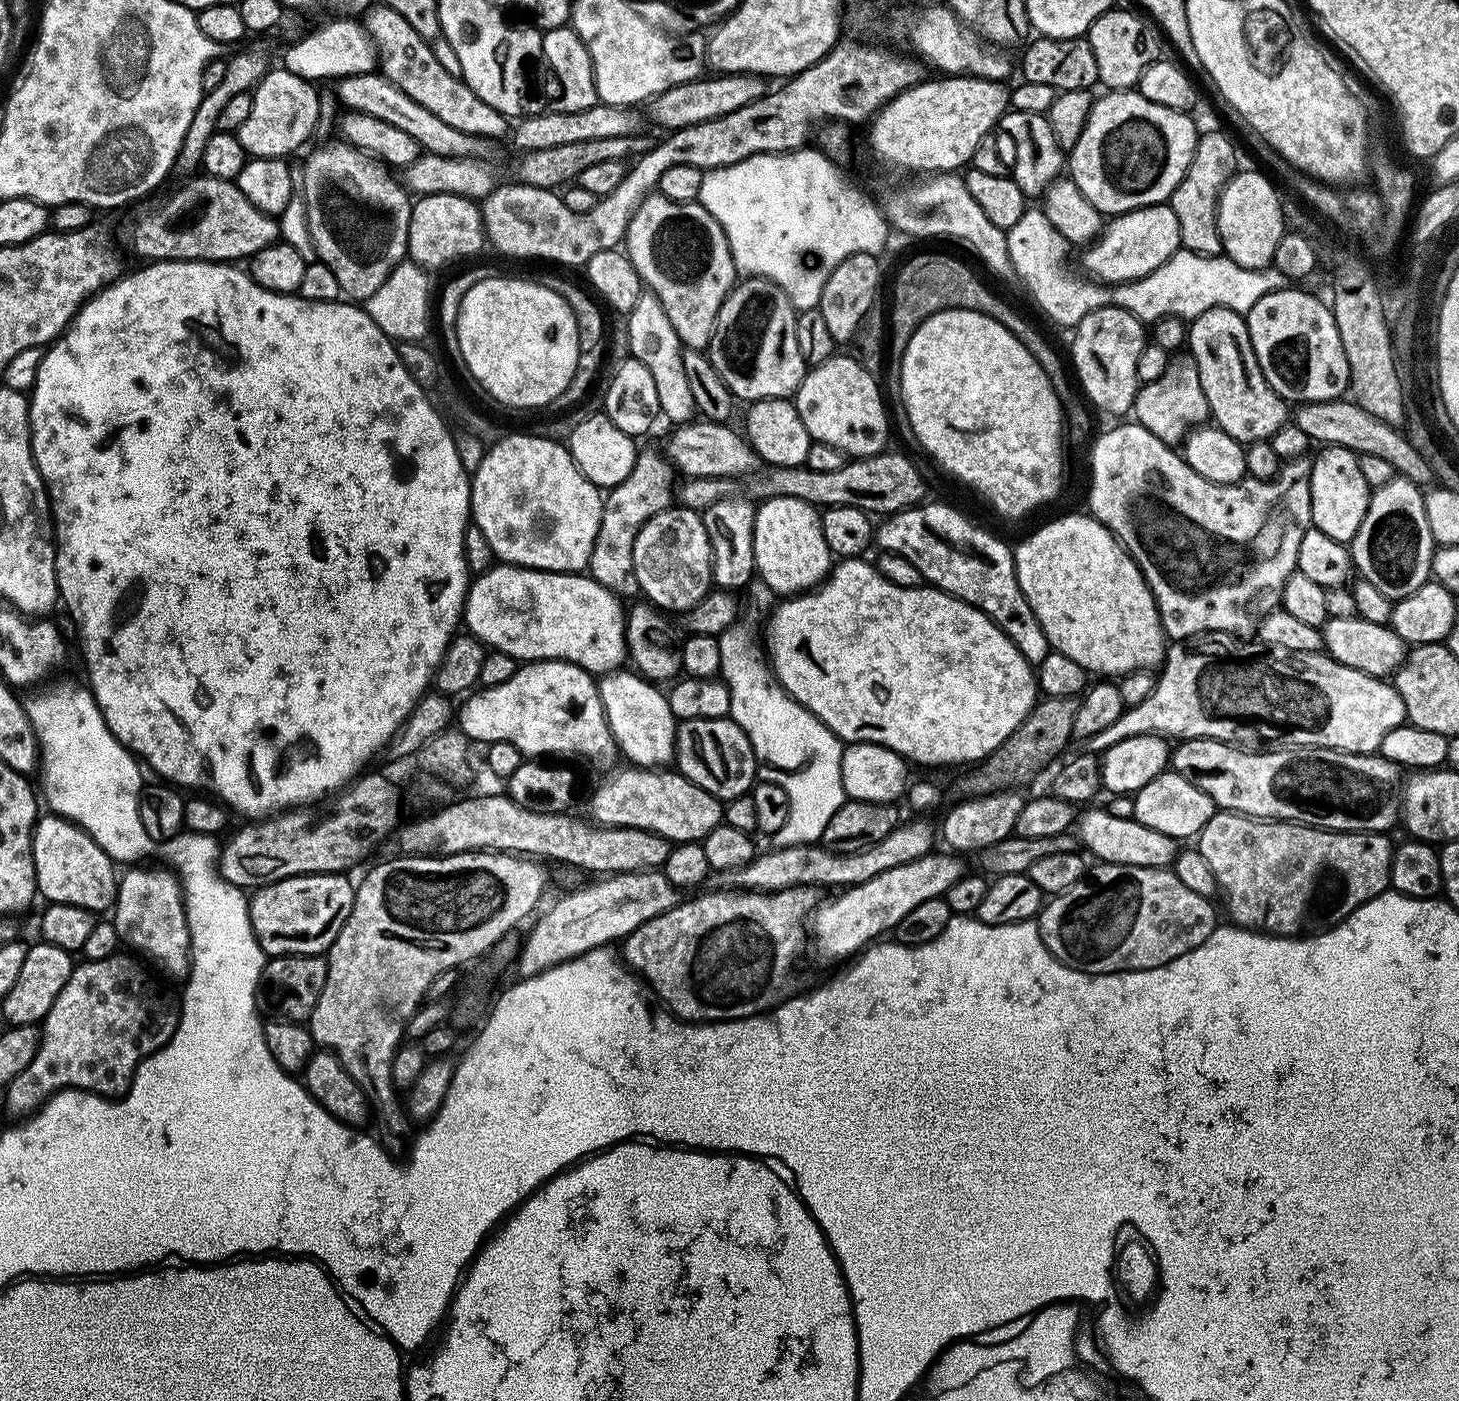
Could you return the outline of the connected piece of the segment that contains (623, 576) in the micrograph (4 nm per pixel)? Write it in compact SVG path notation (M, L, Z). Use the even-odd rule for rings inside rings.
M637 451L634 470L630 470L630 474L618 486L607 489L604 496L602 522L598 526L598 538L590 554L587 575L621 598L641 595L640 583L634 575L634 538L654 514L673 507L677 484L678 473L663 451Z

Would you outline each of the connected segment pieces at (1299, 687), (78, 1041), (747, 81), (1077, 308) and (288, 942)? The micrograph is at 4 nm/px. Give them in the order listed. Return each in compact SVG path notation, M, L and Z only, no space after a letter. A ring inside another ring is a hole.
M1204 632L1200 636L1189 636L1186 640L1178 640L1169 643L1166 655L1162 661L1162 667L1156 676L1154 690L1140 704L1125 707L1124 712L1118 718L1118 722L1110 722L1102 730L1098 730L1093 736L1087 737L1087 751L1093 754L1103 754L1108 748L1123 739L1134 738L1138 735L1161 736L1171 738L1176 736L1177 741L1182 740L1221 740L1224 744L1234 744L1245 750L1279 750L1281 748L1333 748L1339 752L1357 752L1363 756L1379 753L1382 738L1390 734L1390 730L1405 723L1404 703L1396 688L1387 679L1378 676L1368 676L1362 670L1354 670L1350 666L1342 666L1323 651L1319 652L1295 652L1285 648L1269 646L1263 642L1251 644L1248 638L1241 638L1236 634L1224 634L1218 639L1215 632Z
M117 954L101 960L84 960L77 963L70 974L70 982L62 986L62 994L54 998L50 1014L42 1021L40 1049L34 1054L34 1062L6 1085L8 1108L12 1112L31 1114L49 1098L66 1088L78 1088L81 1092L94 1092L97 1096L119 1098L132 1085L136 1067L145 1056L151 1056L176 1033L180 1021L181 1001L172 992L167 992L135 955Z
M708 74L698 80L682 82L651 101L652 116L664 127L675 130L713 120L734 110L742 110L751 100L760 100L766 94L765 81L751 74Z
M1040 210L1026 211L1024 217L1011 228L1010 251L1013 265L1024 264L1024 284L1032 291L1037 306L1050 319L1057 320L1060 324L1069 324L1069 326L1079 324L1081 318L1088 312L1109 306L1126 310L1145 322L1157 322L1167 316L1177 316L1188 322L1211 308L1229 308L1235 312L1247 314L1254 306L1254 302L1258 302L1258 298L1266 298L1266 294L1277 292L1286 284L1283 274L1277 268L1271 266L1247 268L1246 266L1238 266L1238 262L1234 262L1229 256L1223 254L1203 256L1182 247L1177 248L1173 256L1166 258L1166 262L1162 262L1162 266L1158 266L1158 270L1154 270L1142 278L1127 280L1124 284L1111 286L1096 283L1085 278L1079 271L1076 273L1068 269L1068 264L1064 259L1068 256L1070 245L1062 238L1062 234L1058 234L1058 230L1054 230L1054 226L1050 226L1050 218L1046 218L1043 211Z
M316 873L314 875L291 876L288 879L279 880L276 883L267 884L265 887L257 889L249 899L248 913L251 918L251 928L255 932L256 941L265 952L267 957L273 956L314 956L325 953L333 944L334 938L341 932L342 926L350 916L350 910L353 909L354 898L356 897L355 883L348 880L348 876L343 873Z

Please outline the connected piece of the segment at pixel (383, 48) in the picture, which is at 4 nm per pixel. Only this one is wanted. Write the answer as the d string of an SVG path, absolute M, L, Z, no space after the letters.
M387 2L373 3L363 13L362 23L376 45L379 71L391 84L398 86L402 94L410 94L418 106L426 106L426 110L442 118L446 126L454 126L454 130L465 132L467 136L489 138L509 131L510 124L506 117L494 110L494 106L486 106L486 102L482 102L482 98L478 98L478 94L474 94L474 90L470 90L460 76L450 74L450 70L434 58L434 50L424 41L422 34L418 34L418 30L414 30L414 26L398 14L398 10L391 8Z

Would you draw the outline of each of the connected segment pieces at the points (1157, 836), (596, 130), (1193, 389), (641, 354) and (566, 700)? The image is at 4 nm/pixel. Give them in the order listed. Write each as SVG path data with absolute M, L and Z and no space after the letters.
M1089 807L1079 815L1076 823L1076 836L1081 845L1096 855L1101 863L1146 866L1147 868L1169 867L1176 859L1180 849L1175 837L1150 830L1135 818L1117 818L1106 808Z
M597 102L586 110L573 112L557 112L545 110L537 116L526 116L517 119L511 133L512 144L517 153L533 152L534 150L550 150L554 146L566 146L570 142L594 142L598 138L622 138L623 136L639 136L644 120L635 107L610 106Z
M1191 354L1180 355L1169 359L1162 378L1154 378L1154 382L1137 387L1136 401L1132 404L1135 423L1150 430L1154 438L1162 438L1162 442L1173 446L1179 445L1191 429L1203 425L1210 416L1198 374L1198 362Z
M641 291L638 302L634 302L634 310L627 313L626 320L631 359L642 362L642 366L646 366L654 377L663 419L673 420L671 423L676 426L689 423L697 415L697 410L694 394L690 394L690 381L686 379L684 348L670 318L666 318L666 310L662 310L662 302L658 302L653 292Z
M533 660L521 663L514 675L502 682L502 686L481 687L468 698L461 708L459 705L458 727L468 736L469 741L481 740L481 745L484 746L494 742L510 742L518 746L518 750L528 758L589 756L592 760L608 760L612 755L617 755L616 740L612 737L608 719L602 710L602 698L593 673L579 668L569 660Z

